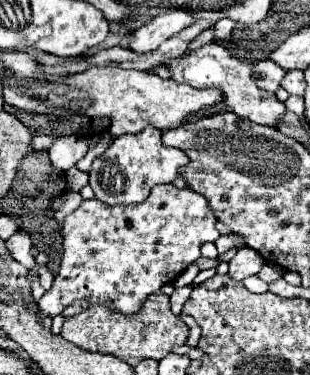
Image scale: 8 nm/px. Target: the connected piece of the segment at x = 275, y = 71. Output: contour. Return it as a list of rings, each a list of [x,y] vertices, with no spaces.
[[[262,59],[252,67],[252,77],[260,89],[266,91],[276,91],[280,87],[280,81],[284,79],[286,69],[276,65],[272,59]]]

